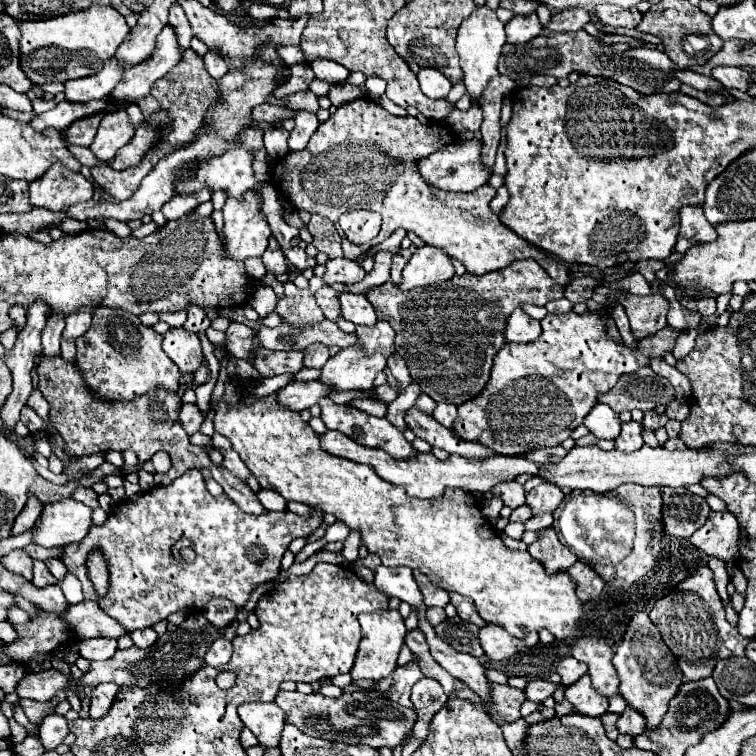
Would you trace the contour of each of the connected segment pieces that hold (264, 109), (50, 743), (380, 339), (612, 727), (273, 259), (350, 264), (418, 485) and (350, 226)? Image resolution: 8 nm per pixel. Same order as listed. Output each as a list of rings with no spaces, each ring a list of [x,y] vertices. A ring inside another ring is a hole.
[[[260,104],[258,108],[252,110],[252,116],[254,116],[254,122],[270,122],[270,124],[276,124],[276,122],[294,118],[296,112],[294,112],[294,110],[288,110],[288,108],[284,108],[284,106]]]
[[[48,714],[40,724],[38,738],[40,738],[44,750],[54,750],[64,740],[66,734],[68,734],[66,718],[58,716],[58,714]]]
[[[378,320],[374,326],[356,326],[358,344],[352,344],[332,356],[322,368],[320,380],[326,384],[334,384],[334,392],[344,390],[370,390],[374,386],[374,378],[380,370],[386,368],[386,360],[396,352],[394,346],[394,330],[386,320]]]
[[[606,712],[600,716],[602,724],[604,724],[604,730],[606,734],[610,736],[610,740],[616,740],[618,738],[618,728],[616,728],[616,720],[618,720],[618,714],[612,714],[612,712]]]
[[[276,238],[270,240],[266,252],[262,254],[262,260],[264,260],[264,266],[268,268],[268,272],[274,272],[274,274],[286,272],[286,266],[288,266],[286,264],[286,256],[284,256],[280,244],[276,242]]]
[[[346,258],[328,260],[326,264],[316,266],[314,270],[316,270],[316,274],[320,274],[324,278],[326,284],[334,284],[334,282],[354,284],[366,276],[364,268],[356,260],[346,260]]]
[[[326,430],[320,440],[322,440],[322,448],[326,448],[326,452],[332,452],[334,456],[342,456],[342,458],[352,460],[352,462],[360,462],[360,464],[372,466],[380,478],[384,478],[390,484],[402,486],[410,496],[416,496],[416,498],[436,498],[436,496],[442,496],[444,488],[448,488],[448,486],[450,488],[462,488],[466,492],[476,492],[476,490],[478,492],[488,492],[498,482],[514,480],[520,474],[538,476],[542,472],[542,464],[530,462],[524,456],[510,458],[510,456],[494,454],[494,456],[488,456],[488,458],[468,460],[468,458],[462,458],[458,454],[452,454],[446,462],[440,462],[432,452],[418,452],[418,454],[406,458],[406,460],[396,460],[390,454],[386,454],[384,450],[368,448],[368,446],[362,446],[362,444],[350,440],[342,432]]]
[[[352,210],[340,216],[340,228],[352,244],[368,244],[378,236],[382,216],[370,210]]]

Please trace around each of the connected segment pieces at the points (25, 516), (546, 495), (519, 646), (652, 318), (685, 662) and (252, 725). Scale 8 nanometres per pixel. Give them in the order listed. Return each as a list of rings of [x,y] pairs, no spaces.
[[[28,500],[28,502],[26,502],[26,508],[18,514],[18,520],[14,520],[12,536],[18,536],[18,534],[30,530],[30,528],[36,524],[38,516],[40,516],[38,510],[42,510],[42,504],[38,504],[38,500]]]
[[[544,482],[526,494],[526,504],[530,506],[532,514],[554,512],[562,502],[564,502],[562,490],[550,482]]]
[[[486,624],[480,628],[480,644],[490,660],[504,660],[518,652],[524,652],[538,644],[538,634],[532,632],[524,640],[518,640],[510,636],[504,628],[498,628],[496,624]]]
[[[622,292],[618,302],[624,306],[630,318],[632,334],[636,340],[650,338],[666,326],[666,314],[670,306],[658,292],[652,292],[648,296],[634,296]]]
[[[696,568],[694,576],[678,584],[670,596],[656,600],[650,610],[650,620],[662,632],[666,646],[678,658],[686,680],[702,680],[712,676],[718,660],[724,660],[726,656],[742,656],[746,644],[750,642],[738,636],[738,630],[726,620],[710,568]]]
[[[246,702],[238,706],[238,716],[248,730],[258,738],[260,746],[274,748],[280,742],[280,732],[284,728],[282,710],[274,702]]]

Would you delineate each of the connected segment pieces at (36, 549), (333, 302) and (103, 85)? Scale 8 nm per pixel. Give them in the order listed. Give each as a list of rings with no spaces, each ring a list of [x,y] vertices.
[[[28,544],[26,546],[26,554],[30,556],[30,558],[36,558],[36,560],[48,560],[48,558],[56,558],[58,556],[58,552],[60,552],[62,548],[42,548],[42,546],[36,546],[36,544]]]
[[[324,286],[324,288],[320,288],[314,296],[316,296],[316,302],[318,302],[318,306],[322,308],[324,316],[326,316],[328,320],[336,322],[336,320],[338,320],[340,304],[338,304],[338,298],[336,298],[334,288],[332,288],[332,286]]]
[[[116,58],[106,60],[102,72],[78,80],[66,82],[66,100],[70,102],[86,102],[86,100],[100,100],[102,96],[108,96],[116,84],[122,80],[122,66]]]

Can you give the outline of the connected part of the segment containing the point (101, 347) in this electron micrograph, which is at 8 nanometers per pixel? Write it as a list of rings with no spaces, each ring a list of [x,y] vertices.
[[[96,308],[90,330],[76,338],[76,346],[76,364],[86,384],[104,400],[132,400],[150,388],[180,386],[178,366],[162,352],[162,336],[122,308]]]

